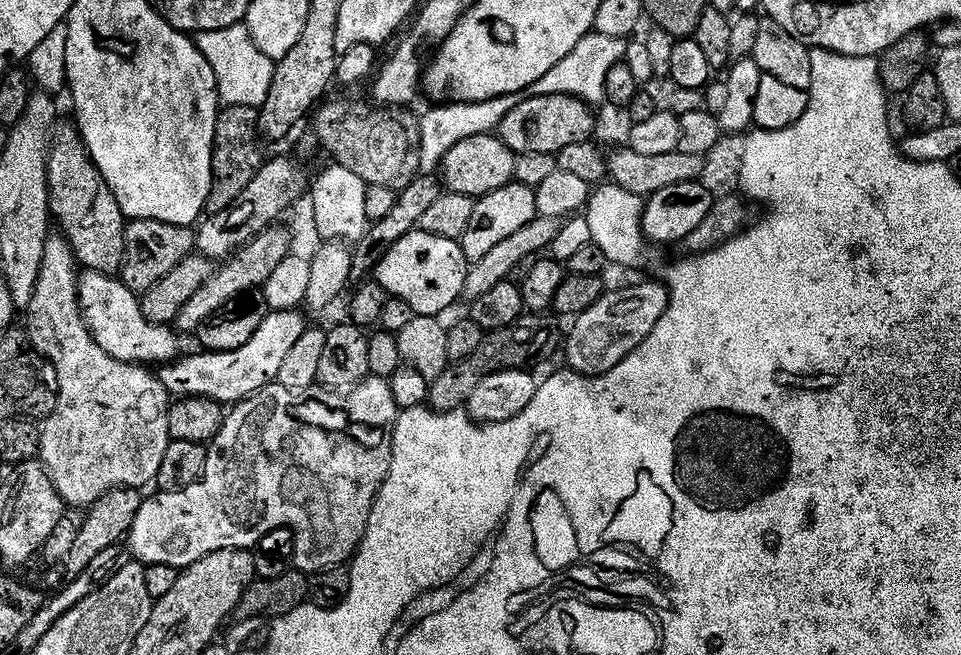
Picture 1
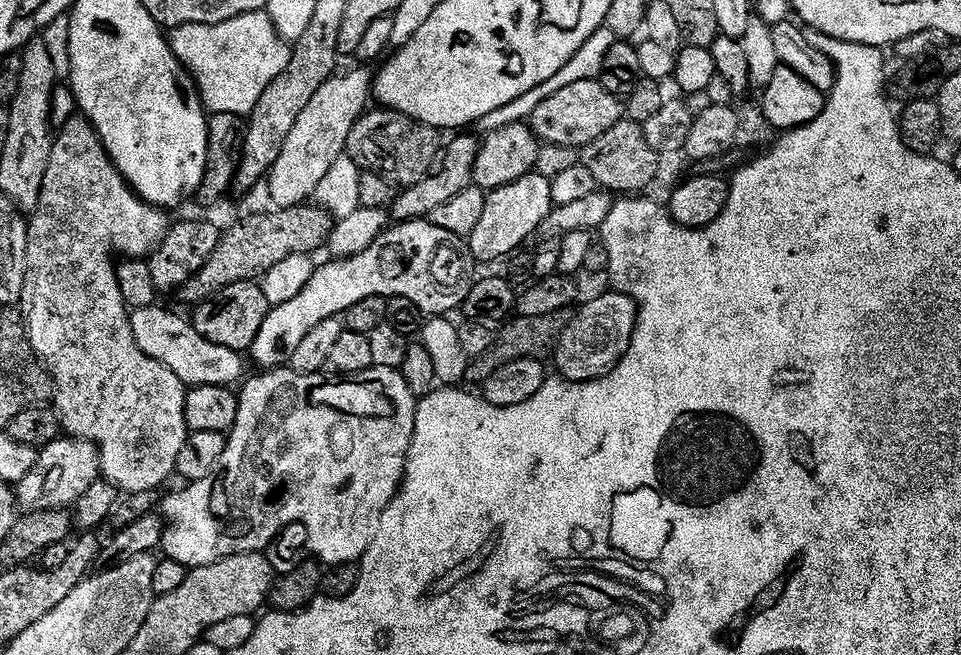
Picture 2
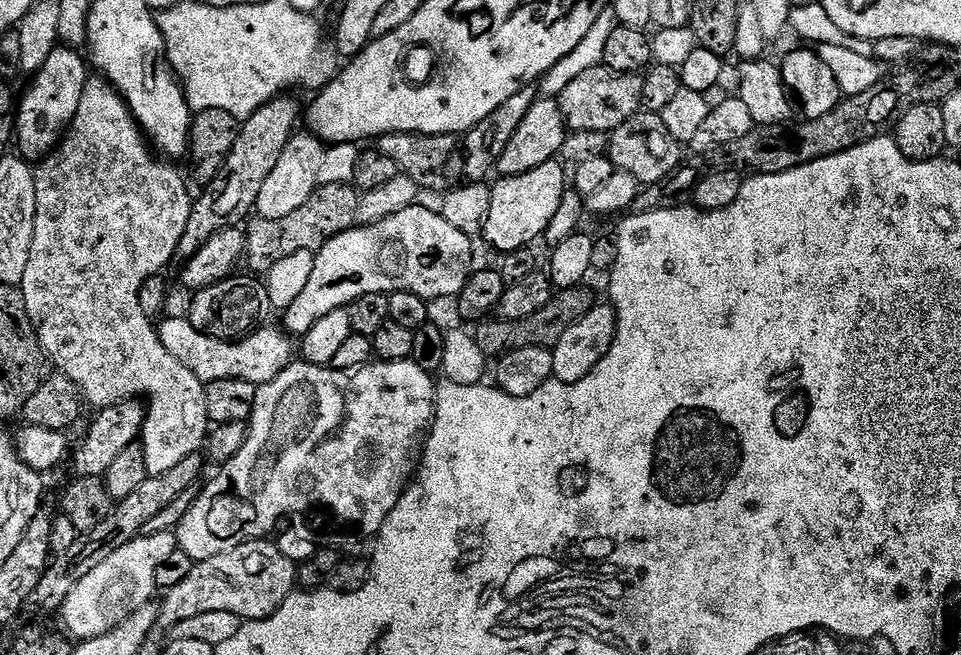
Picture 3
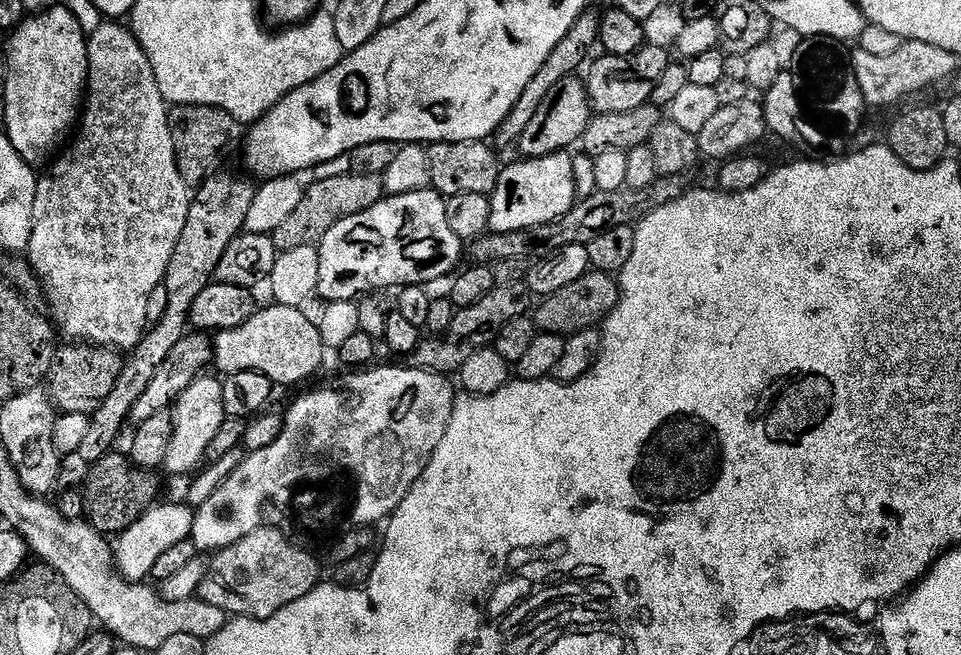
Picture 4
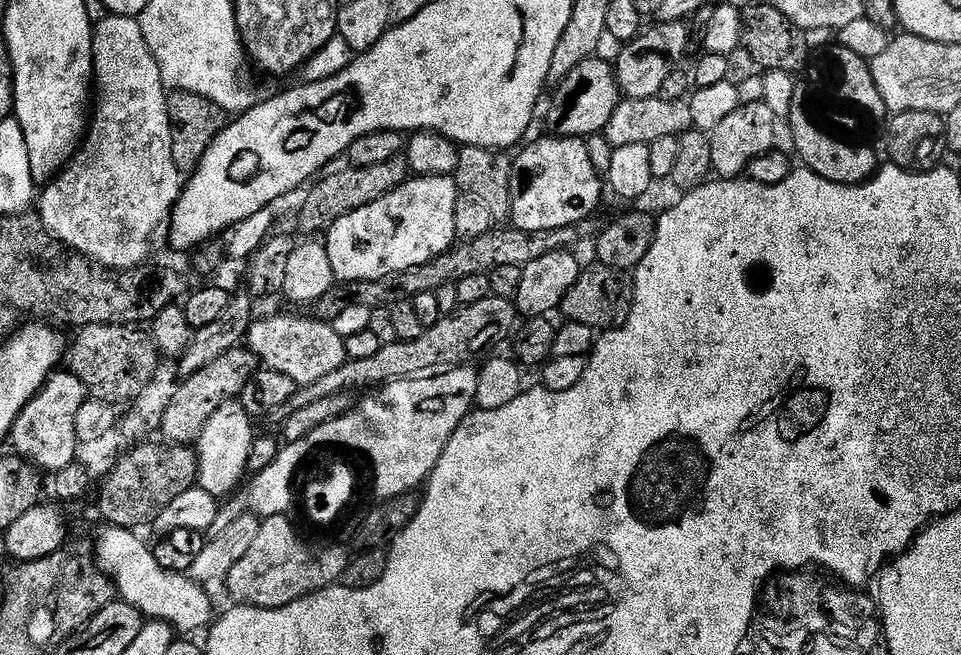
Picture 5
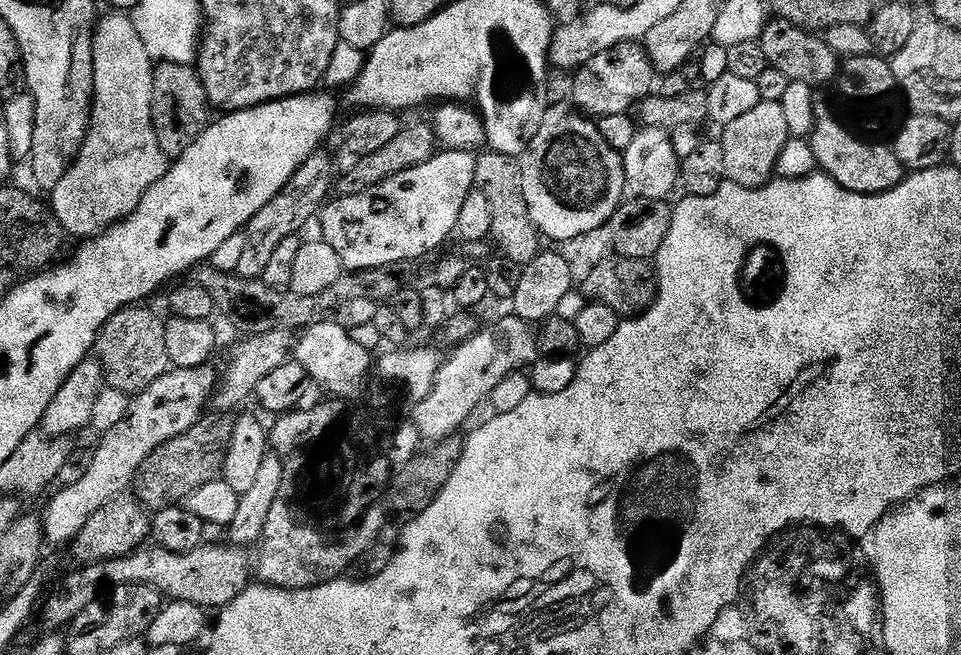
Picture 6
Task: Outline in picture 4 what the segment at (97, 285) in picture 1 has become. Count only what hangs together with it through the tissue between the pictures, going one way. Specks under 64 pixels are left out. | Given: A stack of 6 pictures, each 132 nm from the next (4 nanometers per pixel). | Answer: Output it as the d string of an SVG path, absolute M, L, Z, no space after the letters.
M273 303L272 308L257 310L256 313L242 326L238 326L229 332L221 332L214 340L214 364L224 371L224 374L234 372L260 372L266 378L272 380L273 385L300 384L307 376L312 376L320 368L324 360L326 349L320 341L320 329L315 323L312 324L303 315L299 308L282 306Z

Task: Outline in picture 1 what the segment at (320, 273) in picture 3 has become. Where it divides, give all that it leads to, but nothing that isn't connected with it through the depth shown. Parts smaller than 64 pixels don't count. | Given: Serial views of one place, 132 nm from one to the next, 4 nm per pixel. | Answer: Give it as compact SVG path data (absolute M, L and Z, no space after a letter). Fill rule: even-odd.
M417 230L388 249L374 276L389 297L407 302L415 315L439 317L440 312L464 296L469 267L464 247L458 240L438 238ZM299 311L273 312L254 330L254 338L246 342L246 346L238 346L238 350L229 352L201 351L201 356L184 356L165 364L159 369L158 377L172 398L191 398L197 396L203 400L212 400L221 406L235 406L242 400L248 400L255 392L263 390L267 384L275 381L278 370L282 370L282 362L286 354L302 338L306 331L306 323Z

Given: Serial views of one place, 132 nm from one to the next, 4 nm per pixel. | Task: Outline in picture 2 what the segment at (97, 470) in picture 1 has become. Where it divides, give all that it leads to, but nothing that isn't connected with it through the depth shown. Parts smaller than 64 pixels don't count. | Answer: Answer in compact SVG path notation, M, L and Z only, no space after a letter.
M72 115L64 127L55 133L50 154L50 166L46 166L46 178L42 178L42 194L38 194L38 206L30 213L28 220L28 245L26 246L26 274L20 295L19 309L24 314L24 329L28 331L28 341L31 342L37 357L42 361L47 373L52 377L54 385L54 411L60 417L60 427L73 440L89 440L95 444L100 453L100 471L103 479L109 484L115 484L121 493L156 492L167 482L173 479L178 454L190 435L186 422L186 402L184 393L186 385L162 362L154 362L134 342L134 330L130 319L130 309L122 298L122 290L118 286L116 277L115 258L148 258L155 252L157 246L164 241L164 236L170 227L169 213L163 208L155 208L147 204L133 192L132 187L125 182L124 176L114 166L109 158L100 135L92 127L89 120L83 115Z

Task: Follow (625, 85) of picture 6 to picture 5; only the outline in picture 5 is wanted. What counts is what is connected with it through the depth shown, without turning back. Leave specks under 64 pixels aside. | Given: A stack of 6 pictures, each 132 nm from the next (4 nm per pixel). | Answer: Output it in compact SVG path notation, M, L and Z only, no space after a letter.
M601 58L588 59L582 66L574 66L561 84L555 85L552 96L552 109L548 112L548 124L558 136L578 136L587 138L603 133L610 114L619 106L622 93L616 70L611 63Z

